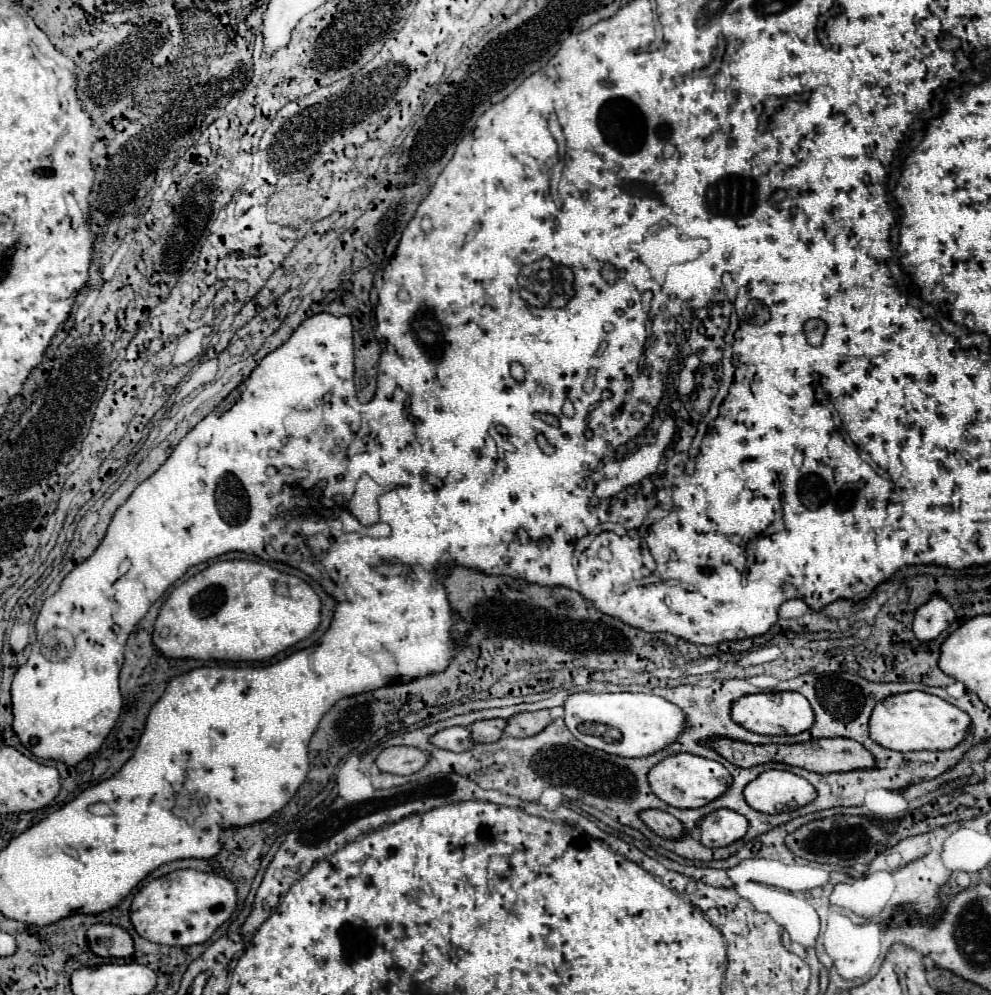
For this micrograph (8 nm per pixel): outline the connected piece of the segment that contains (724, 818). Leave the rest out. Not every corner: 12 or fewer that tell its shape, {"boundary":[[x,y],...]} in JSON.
{"boundary":[[718,809],[698,823],[700,843],[724,847],[746,835],[748,821]]}

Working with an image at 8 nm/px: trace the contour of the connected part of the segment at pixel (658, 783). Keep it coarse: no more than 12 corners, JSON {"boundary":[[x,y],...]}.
{"boundary":[[692,753],[650,769],[652,793],[678,809],[720,797],[728,769]]}

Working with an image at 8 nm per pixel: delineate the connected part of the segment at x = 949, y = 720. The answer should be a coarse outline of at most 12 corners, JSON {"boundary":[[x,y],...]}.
{"boundary":[[924,693],[876,703],[870,739],[892,751],[958,745],[970,717]]}

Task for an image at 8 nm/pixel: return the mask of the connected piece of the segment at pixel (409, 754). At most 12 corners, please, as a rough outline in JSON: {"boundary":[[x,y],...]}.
{"boundary":[[388,747],[376,757],[384,773],[412,775],[428,761],[414,747]]}

